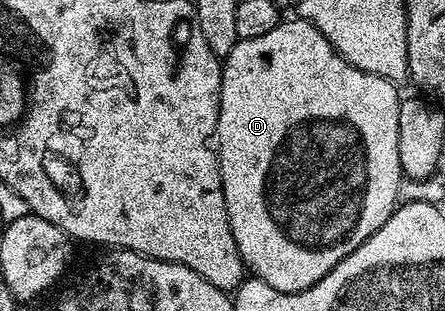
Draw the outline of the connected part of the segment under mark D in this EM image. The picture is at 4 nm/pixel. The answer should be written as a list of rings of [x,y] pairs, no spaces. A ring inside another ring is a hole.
[[[298,16],[292,17],[292,22],[280,21],[273,32],[265,32],[265,36],[256,36],[253,40],[239,40],[229,54],[222,59],[223,79],[221,80],[221,96],[219,97],[219,119],[215,129],[214,141],[217,143],[219,156],[219,171],[225,196],[225,208],[229,216],[229,228],[233,232],[233,240],[237,240],[237,252],[241,252],[244,267],[254,277],[260,278],[269,288],[277,288],[277,292],[292,294],[307,290],[317,280],[337,268],[349,252],[353,252],[395,210],[398,198],[398,188],[405,179],[398,158],[398,110],[401,101],[400,87],[376,74],[365,72],[353,64],[349,64],[329,44],[329,40],[316,28],[312,22]]]

